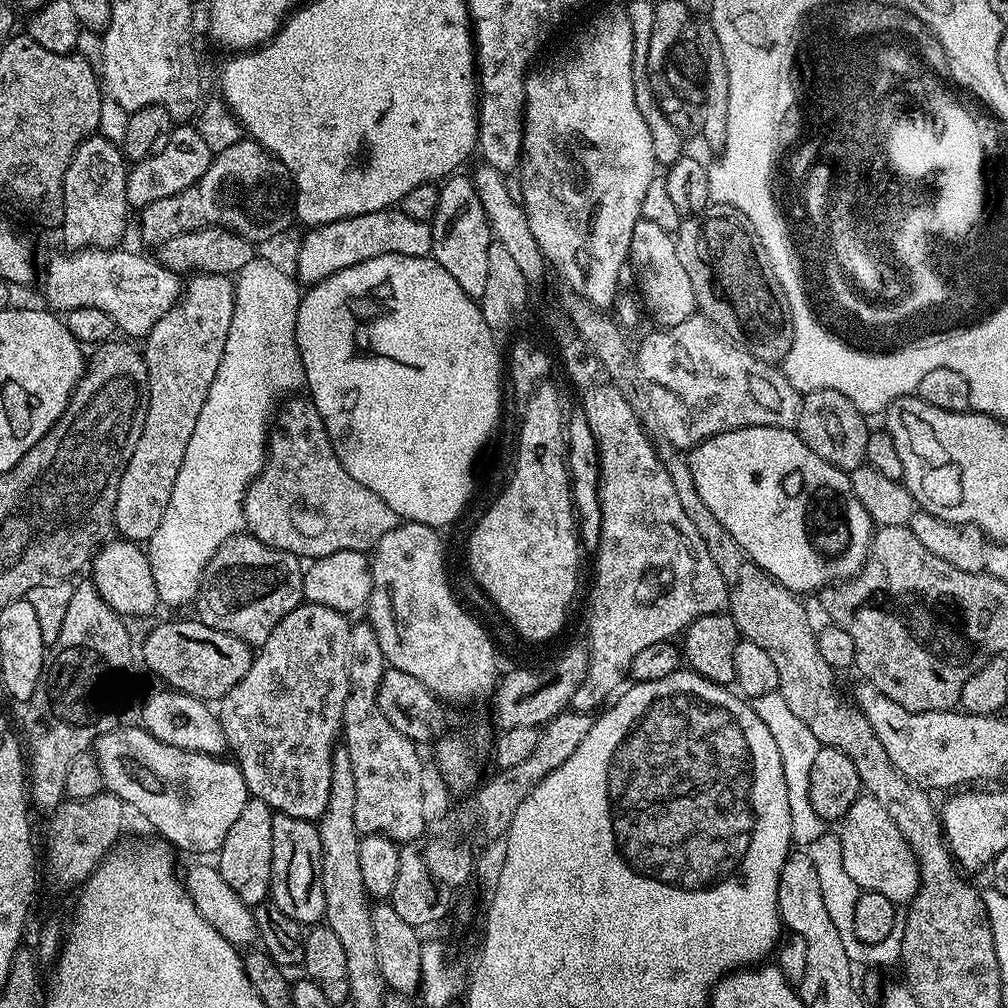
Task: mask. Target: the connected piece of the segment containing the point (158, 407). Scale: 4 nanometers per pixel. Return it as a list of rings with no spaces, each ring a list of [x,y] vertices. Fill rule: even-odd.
[[[202,272],[193,275],[189,280],[192,281],[189,284],[187,281],[176,305],[166,314],[162,314],[158,322],[154,322],[154,326],[142,340],[148,371],[144,425],[134,446],[134,454],[130,454],[130,462],[126,462],[122,482],[118,482],[118,502],[114,506],[112,519],[115,531],[126,540],[147,542],[158,530],[162,514],[166,514],[170,490],[174,490],[174,478],[178,478],[182,454],[186,454],[186,442],[190,442],[190,434],[194,434],[194,422],[198,422],[202,402],[206,402],[206,390],[210,390],[210,382],[214,382],[214,374],[218,374],[218,362],[222,362],[222,350],[226,346],[230,318],[234,318],[236,286],[227,275]]]

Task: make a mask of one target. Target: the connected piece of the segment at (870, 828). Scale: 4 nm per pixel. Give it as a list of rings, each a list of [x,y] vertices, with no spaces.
[[[861,794],[850,806],[839,825],[838,835],[842,846],[842,863],[846,873],[861,890],[886,894],[893,904],[907,905],[920,889],[920,868],[910,846],[898,834],[898,826],[884,812],[874,810],[873,796]]]

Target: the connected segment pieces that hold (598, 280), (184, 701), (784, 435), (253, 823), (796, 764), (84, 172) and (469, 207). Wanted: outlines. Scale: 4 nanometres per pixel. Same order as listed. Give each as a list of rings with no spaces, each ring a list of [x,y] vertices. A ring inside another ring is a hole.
[[[627,11],[602,13],[597,20],[589,22],[588,29],[577,38],[576,44],[577,48],[573,52],[564,52],[561,56],[546,61],[541,68],[533,67],[524,77],[524,141],[518,165],[518,196],[528,219],[530,234],[534,234],[545,261],[551,267],[552,264],[556,267],[557,274],[572,287],[571,291],[575,295],[589,300],[596,308],[608,310],[617,299],[616,283],[620,280],[620,271],[626,268],[634,226],[642,219],[642,194],[646,192],[646,186],[650,186],[650,182],[657,179],[658,165],[654,158],[654,142],[650,142],[650,130],[646,127],[646,118],[642,118],[642,110],[638,110],[634,94],[634,34],[630,30]]]
[[[163,690],[164,692],[152,692],[144,700],[140,708],[139,723],[142,727],[170,746],[180,747],[182,750],[201,752],[216,757],[223,757],[229,751],[230,746],[226,742],[226,734],[220,725],[219,715],[212,712],[207,703],[194,698],[185,692],[175,690]]]
[[[750,426],[730,430],[717,436],[711,436],[710,439],[696,445],[687,453],[686,459],[692,471],[694,486],[698,486],[698,494],[702,498],[702,502],[706,502],[706,506],[710,506],[710,514],[714,514],[714,518],[718,518],[718,522],[722,522],[722,526],[726,526],[730,538],[734,538],[734,542],[738,542],[738,546],[742,546],[745,554],[765,574],[774,577],[782,587],[789,588],[791,592],[803,594],[803,592],[812,591],[816,586],[824,585],[825,582],[830,582],[829,584],[847,582],[853,576],[859,575],[859,570],[867,560],[874,539],[874,525],[870,514],[866,514],[862,502],[858,502],[858,498],[854,498],[851,475],[840,468],[830,466],[830,462],[818,458],[818,454],[814,454],[814,450],[810,450],[810,446],[806,446],[806,442],[802,442],[802,438],[793,429]]]
[[[248,799],[218,851],[218,867],[222,878],[232,887],[234,894],[242,898],[242,902],[253,906],[265,903],[272,891],[273,815],[272,807],[266,802]]]
[[[778,690],[755,697],[751,701],[751,706],[758,714],[758,718],[761,718],[762,722],[769,727],[770,734],[773,735],[782,757],[783,777],[787,784],[787,802],[790,805],[792,841],[799,847],[807,848],[826,832],[826,822],[815,814],[809,800],[810,767],[822,745],[807,729],[806,724],[791,713],[790,706]]]
[[[93,134],[83,140],[74,150],[74,158],[70,158],[70,166],[66,166],[64,179],[64,223],[62,233],[67,247],[72,250],[82,248],[103,248],[112,250],[124,236],[128,228],[128,212],[130,205],[126,198],[126,178],[129,165],[121,145],[115,140],[107,140],[105,136]]]
[[[453,174],[439,185],[438,210],[434,214],[432,221],[430,221],[432,225],[432,251],[430,255],[433,260],[439,262],[442,270],[446,270],[446,274],[453,276],[454,282],[458,282],[458,286],[462,286],[462,290],[466,290],[469,298],[479,302],[482,298],[482,290],[486,290],[488,256],[490,255],[490,246],[494,242],[494,237],[492,228],[488,225],[482,202],[476,193],[475,183],[469,177],[467,180],[466,177],[460,175]]]

